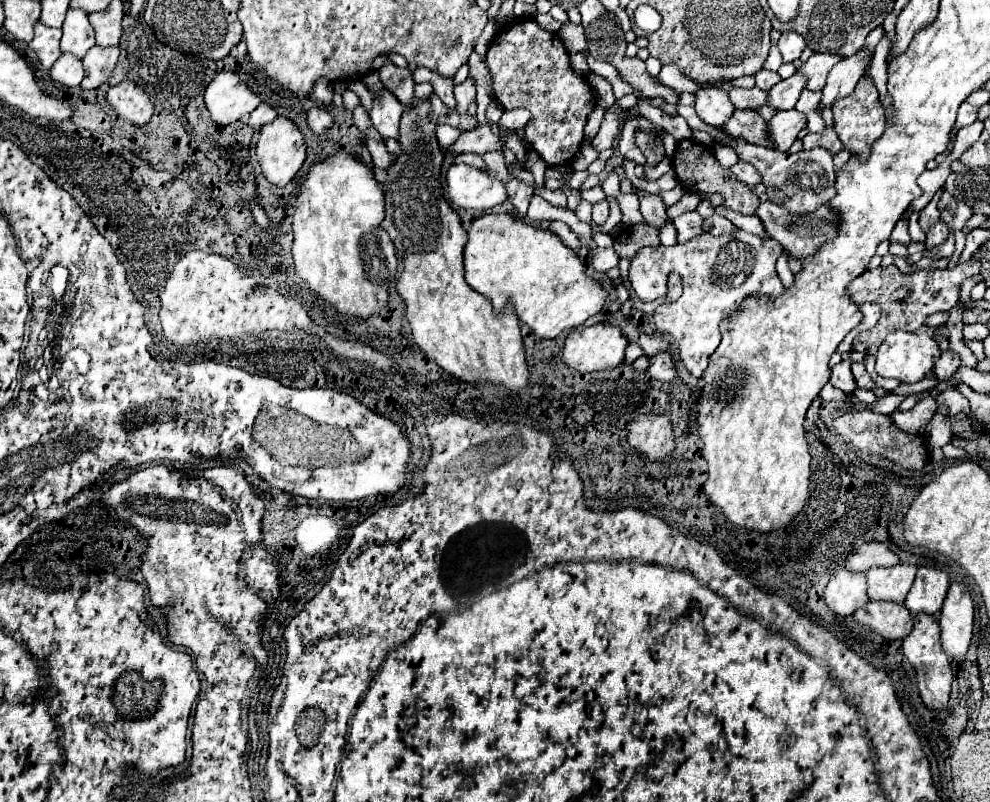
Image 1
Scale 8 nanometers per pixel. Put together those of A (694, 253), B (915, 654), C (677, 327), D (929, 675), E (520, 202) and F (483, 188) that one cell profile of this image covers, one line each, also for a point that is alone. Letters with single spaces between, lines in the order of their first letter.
A C
B D
E
F

